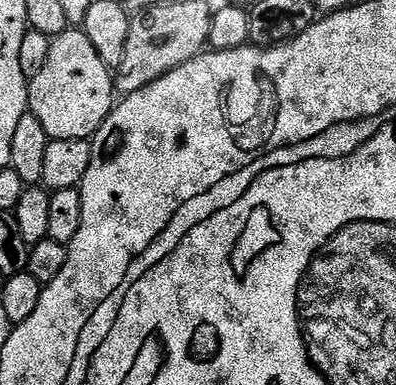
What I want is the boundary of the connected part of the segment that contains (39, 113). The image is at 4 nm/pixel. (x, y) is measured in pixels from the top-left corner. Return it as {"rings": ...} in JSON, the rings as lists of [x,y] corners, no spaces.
{"rings":[[[81,28],[64,30],[52,39],[43,69],[28,79],[28,84],[28,113],[43,124],[43,132],[47,132],[51,140],[92,139],[115,105],[114,75],[109,66],[99,60],[99,52],[95,52]]]}

